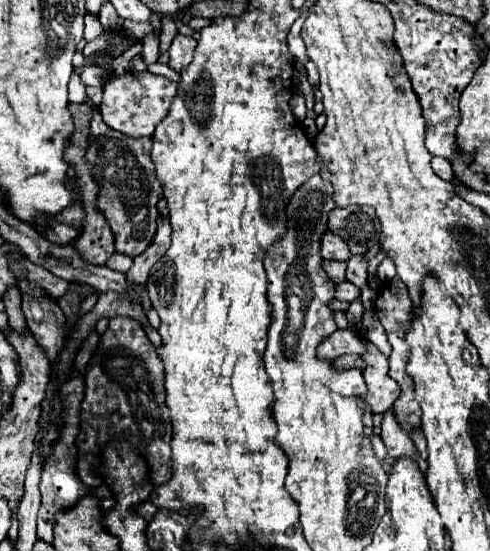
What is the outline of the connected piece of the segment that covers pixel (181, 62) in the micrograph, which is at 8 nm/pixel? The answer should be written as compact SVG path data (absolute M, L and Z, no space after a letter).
M177 33L175 39L173 39L173 43L169 47L169 67L175 69L177 73L181 73L191 63L195 47L197 47L197 41L193 37Z

